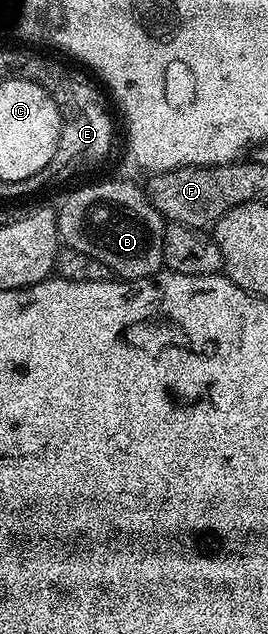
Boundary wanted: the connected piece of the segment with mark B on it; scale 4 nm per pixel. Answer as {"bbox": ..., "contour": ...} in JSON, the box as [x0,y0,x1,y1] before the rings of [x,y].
{"bbox":[56,179,168,281],"contour":[[[106,179],[103,183],[90,183],[87,187],[78,187],[66,200],[62,203],[62,208],[57,208],[56,218],[58,221],[58,238],[63,244],[72,249],[76,249],[80,253],[84,253],[88,257],[92,257],[96,261],[100,261],[104,265],[108,265],[108,269],[119,280],[129,281],[131,279],[147,279],[149,275],[156,275],[163,270],[164,264],[162,258],[164,257],[164,237],[166,236],[166,229],[168,226],[167,220],[162,218],[162,215],[156,208],[150,204],[150,196],[146,194],[141,186],[138,187],[134,183],[125,183],[122,179]]]}

